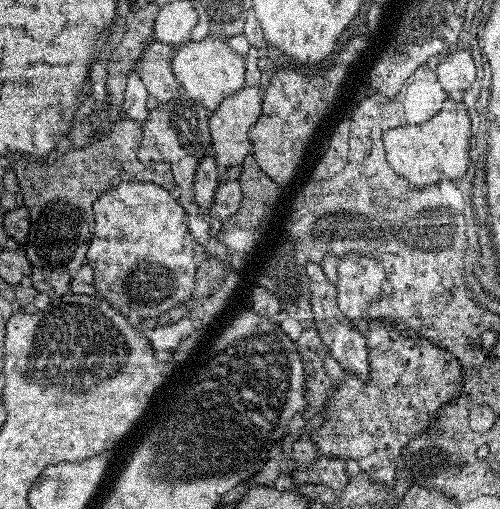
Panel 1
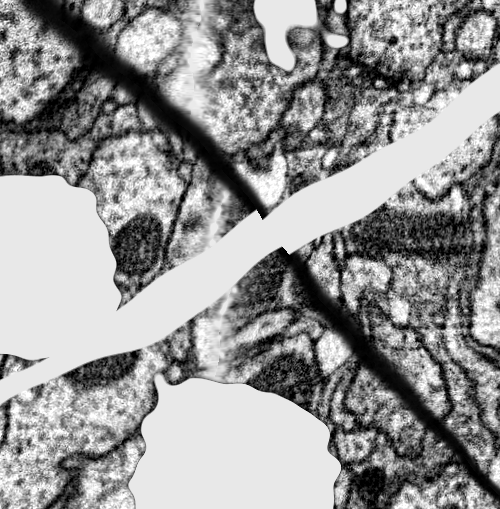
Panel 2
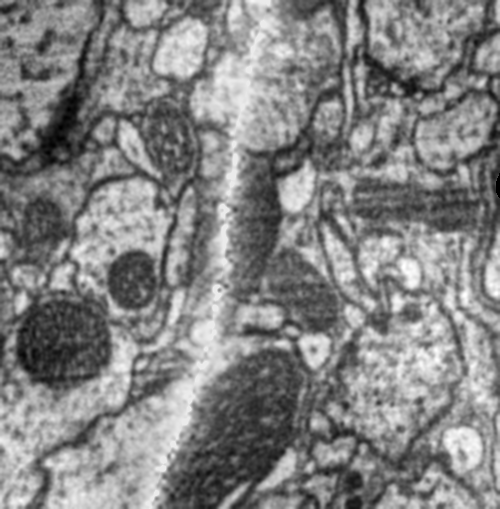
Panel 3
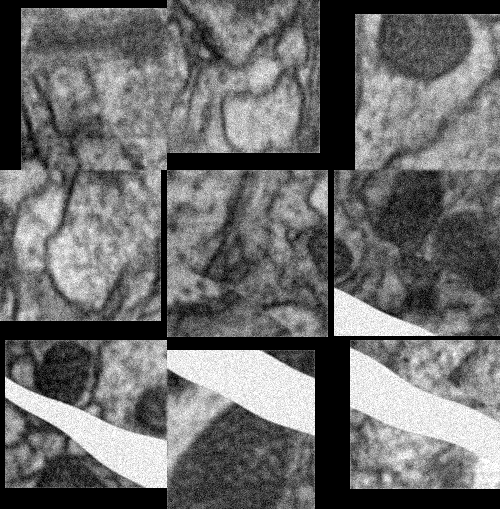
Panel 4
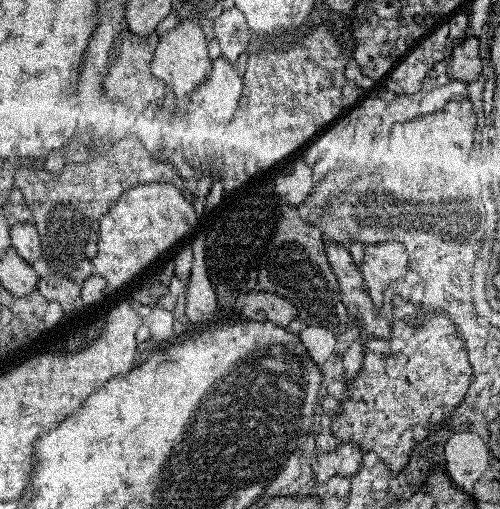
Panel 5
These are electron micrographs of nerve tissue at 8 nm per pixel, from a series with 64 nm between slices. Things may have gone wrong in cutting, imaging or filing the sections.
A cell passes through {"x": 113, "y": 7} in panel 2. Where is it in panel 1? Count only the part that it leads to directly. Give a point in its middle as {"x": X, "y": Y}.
{"x": 176, "y": 20}

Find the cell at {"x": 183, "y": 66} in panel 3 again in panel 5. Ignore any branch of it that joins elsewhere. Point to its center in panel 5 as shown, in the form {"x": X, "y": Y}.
{"x": 182, "y": 60}

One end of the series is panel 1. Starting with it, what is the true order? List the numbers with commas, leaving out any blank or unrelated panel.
1, 4, 5, 3, 2

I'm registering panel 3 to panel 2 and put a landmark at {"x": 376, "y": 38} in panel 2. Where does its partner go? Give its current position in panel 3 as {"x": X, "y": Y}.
{"x": 394, "y": 43}

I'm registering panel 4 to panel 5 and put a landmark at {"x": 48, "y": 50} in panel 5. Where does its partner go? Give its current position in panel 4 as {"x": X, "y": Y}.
{"x": 205, "y": 191}

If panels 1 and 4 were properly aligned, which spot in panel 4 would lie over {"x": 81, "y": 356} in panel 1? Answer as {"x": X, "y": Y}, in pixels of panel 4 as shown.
{"x": 425, "y": 47}

